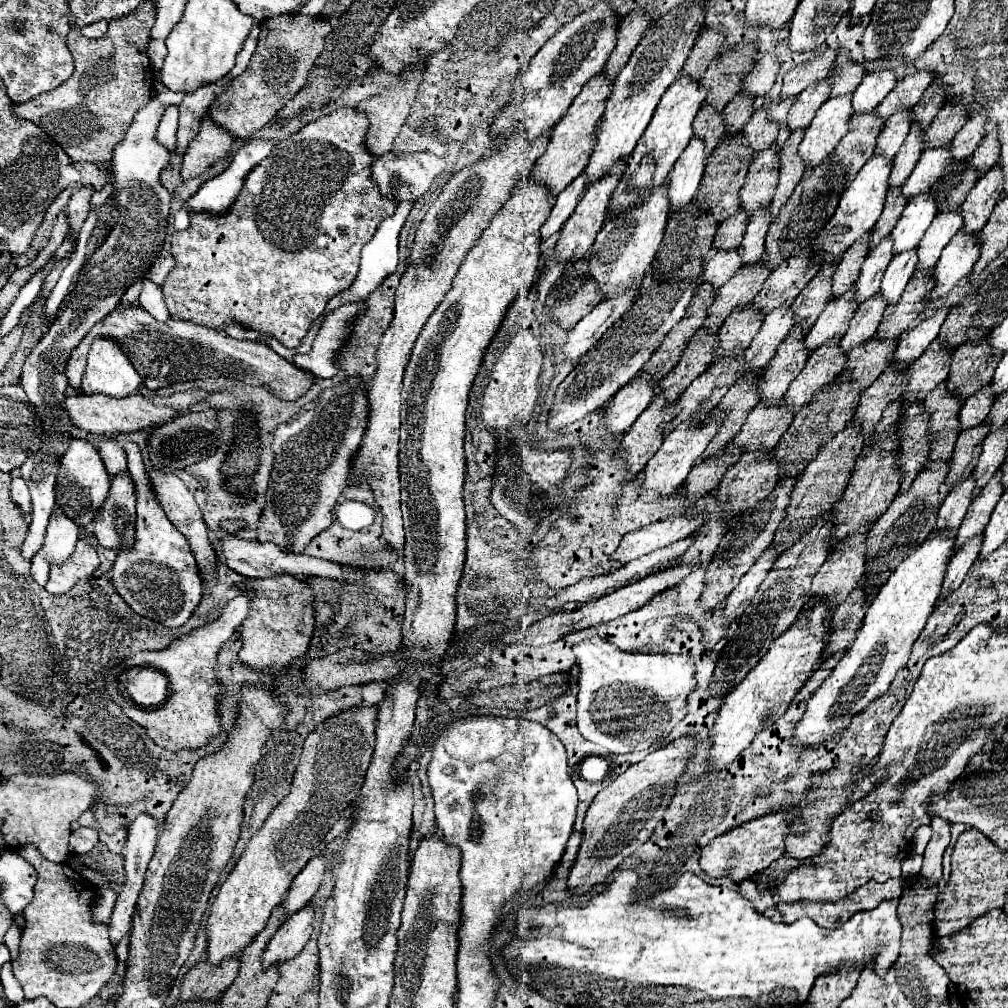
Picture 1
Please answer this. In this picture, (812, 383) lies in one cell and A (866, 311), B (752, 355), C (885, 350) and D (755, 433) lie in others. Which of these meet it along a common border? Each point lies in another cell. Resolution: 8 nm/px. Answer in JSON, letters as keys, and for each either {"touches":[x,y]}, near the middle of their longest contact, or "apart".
{"A":{"touches":[842,347]},"B":"apart","C":{"touches":[846,361]},"D":{"touches":[787,406]}}

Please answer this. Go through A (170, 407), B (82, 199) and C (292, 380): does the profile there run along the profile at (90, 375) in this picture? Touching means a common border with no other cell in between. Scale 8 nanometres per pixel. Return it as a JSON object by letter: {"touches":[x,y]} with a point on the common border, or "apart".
{"A":{"touches":[106,393]},"B":"apart","C":{"touches":[120,348]}}

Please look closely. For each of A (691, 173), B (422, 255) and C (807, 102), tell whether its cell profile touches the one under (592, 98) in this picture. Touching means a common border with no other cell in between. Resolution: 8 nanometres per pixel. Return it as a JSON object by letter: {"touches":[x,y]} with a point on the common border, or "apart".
{"A":"apart","B":{"touches":[543,152]},"C":"apart"}

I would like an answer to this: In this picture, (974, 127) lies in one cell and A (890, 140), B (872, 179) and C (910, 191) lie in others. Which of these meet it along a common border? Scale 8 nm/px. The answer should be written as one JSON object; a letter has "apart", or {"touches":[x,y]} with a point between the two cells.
{"A":"apart","B":"apart","C":{"touches":[951,151]}}

